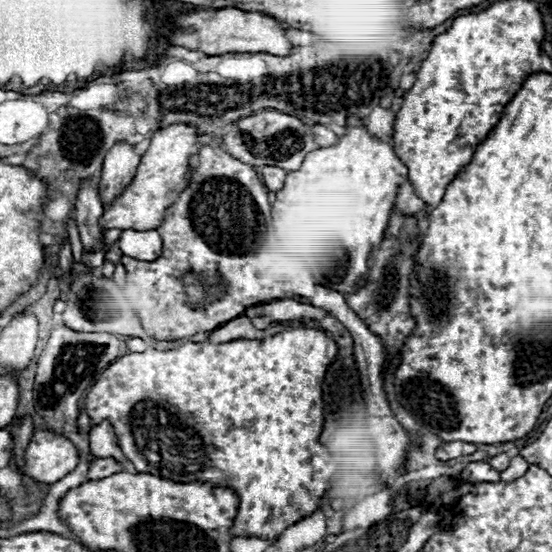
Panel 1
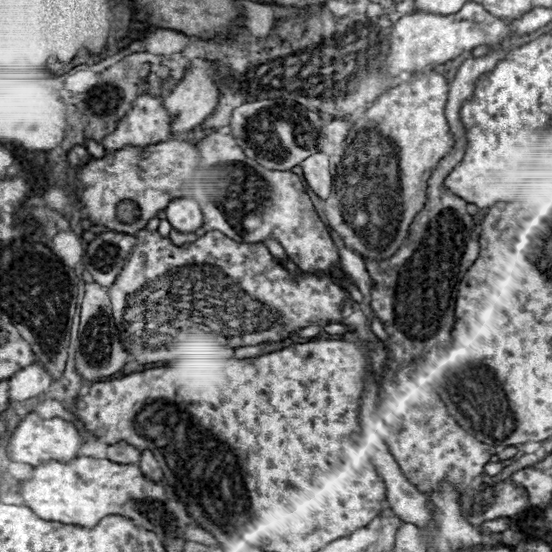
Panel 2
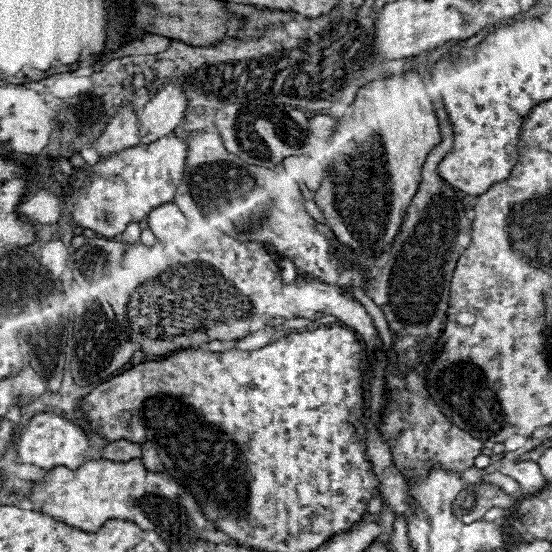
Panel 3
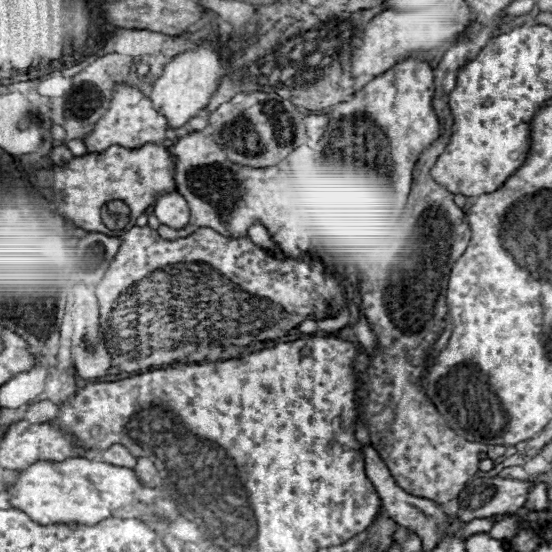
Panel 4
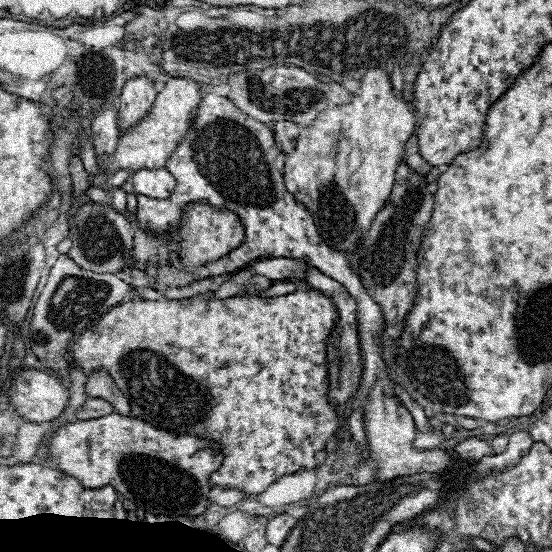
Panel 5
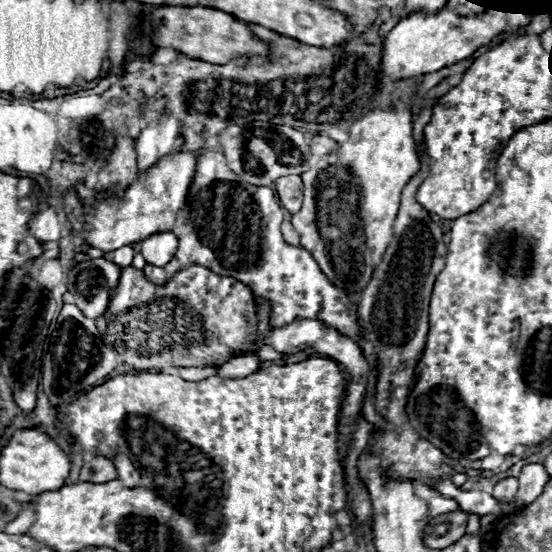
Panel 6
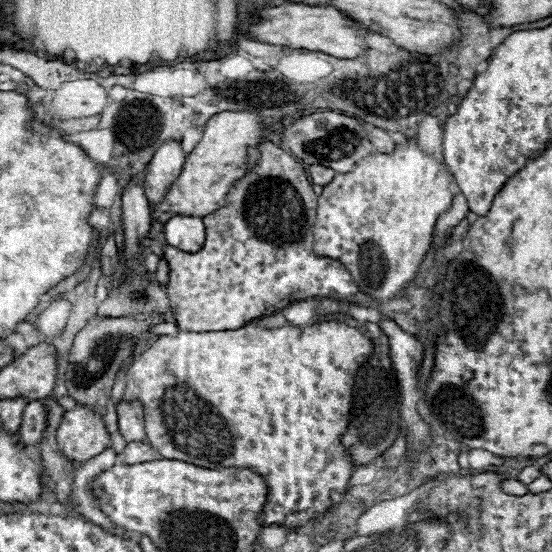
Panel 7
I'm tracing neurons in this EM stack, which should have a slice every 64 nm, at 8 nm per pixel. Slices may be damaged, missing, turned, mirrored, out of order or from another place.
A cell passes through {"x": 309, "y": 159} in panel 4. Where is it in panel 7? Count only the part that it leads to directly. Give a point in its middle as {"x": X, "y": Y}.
{"x": 320, "y": 175}

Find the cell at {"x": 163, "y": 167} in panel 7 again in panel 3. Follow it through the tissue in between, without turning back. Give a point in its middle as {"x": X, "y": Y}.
{"x": 163, "y": 114}

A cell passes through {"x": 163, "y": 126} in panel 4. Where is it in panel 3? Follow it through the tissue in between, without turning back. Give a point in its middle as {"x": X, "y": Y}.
{"x": 123, "y": 132}

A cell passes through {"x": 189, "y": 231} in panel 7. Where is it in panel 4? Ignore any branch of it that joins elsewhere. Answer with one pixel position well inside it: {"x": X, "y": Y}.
{"x": 172, "y": 210}

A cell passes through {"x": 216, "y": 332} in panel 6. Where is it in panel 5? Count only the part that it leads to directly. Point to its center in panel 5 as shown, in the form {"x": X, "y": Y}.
{"x": 205, "y": 233}

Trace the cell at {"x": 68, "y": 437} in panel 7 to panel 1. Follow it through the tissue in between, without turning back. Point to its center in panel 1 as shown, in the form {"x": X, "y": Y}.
{"x": 49, "y": 457}

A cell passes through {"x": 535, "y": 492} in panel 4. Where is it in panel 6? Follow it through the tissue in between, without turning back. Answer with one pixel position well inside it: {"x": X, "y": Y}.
{"x": 506, "y": 490}

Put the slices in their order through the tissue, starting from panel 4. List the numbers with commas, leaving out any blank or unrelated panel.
4, 2, 3, 6, 5, 1, 7

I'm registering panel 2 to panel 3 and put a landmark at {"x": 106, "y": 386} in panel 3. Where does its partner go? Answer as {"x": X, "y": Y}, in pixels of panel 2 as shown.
{"x": 107, "y": 386}

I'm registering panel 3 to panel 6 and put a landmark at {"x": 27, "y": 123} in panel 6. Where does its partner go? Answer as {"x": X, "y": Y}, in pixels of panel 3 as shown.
{"x": 27, "y": 102}

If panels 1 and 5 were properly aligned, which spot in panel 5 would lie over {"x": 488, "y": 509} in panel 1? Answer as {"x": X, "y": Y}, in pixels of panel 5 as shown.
{"x": 485, "y": 484}

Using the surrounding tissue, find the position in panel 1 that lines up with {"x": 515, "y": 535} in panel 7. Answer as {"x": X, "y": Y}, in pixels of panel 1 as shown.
{"x": 494, "y": 521}

